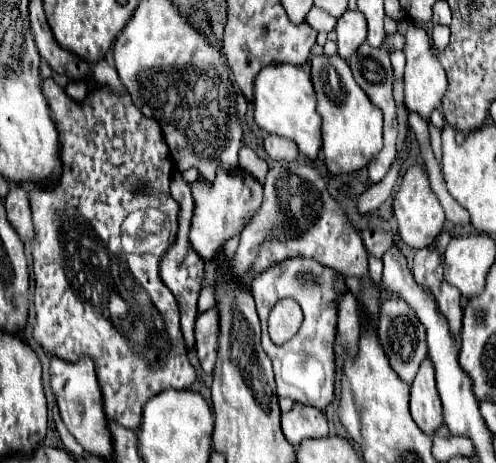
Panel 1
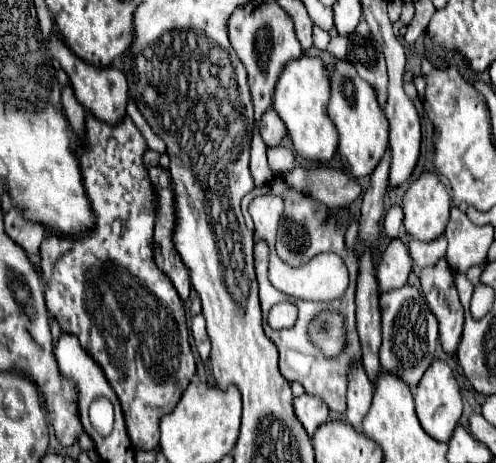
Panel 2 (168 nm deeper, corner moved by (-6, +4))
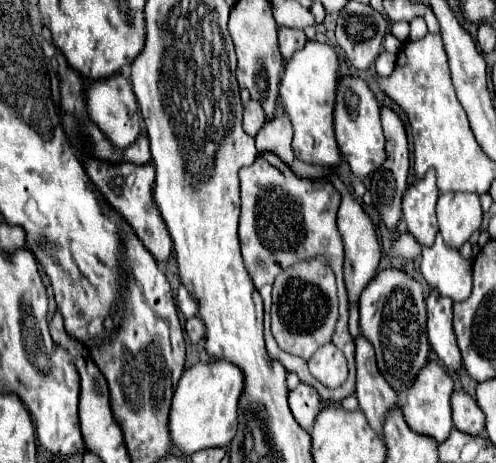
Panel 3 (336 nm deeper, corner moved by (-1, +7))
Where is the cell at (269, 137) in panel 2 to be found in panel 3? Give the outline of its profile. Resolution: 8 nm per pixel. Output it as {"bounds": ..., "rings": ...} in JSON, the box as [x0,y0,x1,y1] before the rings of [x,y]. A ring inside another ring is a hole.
{"bounds":[243,100,267,136],"rings":[[[251,100],[247,106],[245,106],[245,112],[243,112],[243,128],[249,136],[257,136],[259,130],[267,124],[267,118],[265,118],[265,112],[261,108],[259,102]]]}

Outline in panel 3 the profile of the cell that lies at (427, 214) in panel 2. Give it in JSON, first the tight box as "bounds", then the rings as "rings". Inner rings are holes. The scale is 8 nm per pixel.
{"bounds":[403,172,439,246],"rings":[[[427,172],[425,178],[411,184],[403,196],[403,220],[421,246],[431,246],[439,232],[435,216],[439,190],[435,180],[435,172]]]}

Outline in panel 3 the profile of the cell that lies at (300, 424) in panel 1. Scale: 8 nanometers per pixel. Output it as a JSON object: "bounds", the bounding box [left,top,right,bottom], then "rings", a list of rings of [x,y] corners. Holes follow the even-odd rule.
{"bounds":[289,382,321,432],"rings":[[[301,382],[295,390],[289,392],[289,406],[299,426],[309,432],[317,412],[321,410],[321,398],[313,386]]]}

